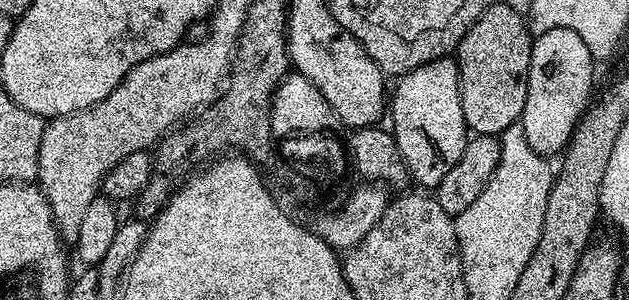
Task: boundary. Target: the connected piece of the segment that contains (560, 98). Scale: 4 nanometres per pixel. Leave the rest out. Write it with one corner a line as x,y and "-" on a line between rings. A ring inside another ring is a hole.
554,29
538,34
531,43
531,62
529,63
529,79
527,80
527,98
521,124
523,134
534,153
540,155
562,154
571,142
573,131
579,126
579,120
587,112
587,106
592,100
591,88
595,85
595,68
597,62
592,57
587,41
577,35
577,31

